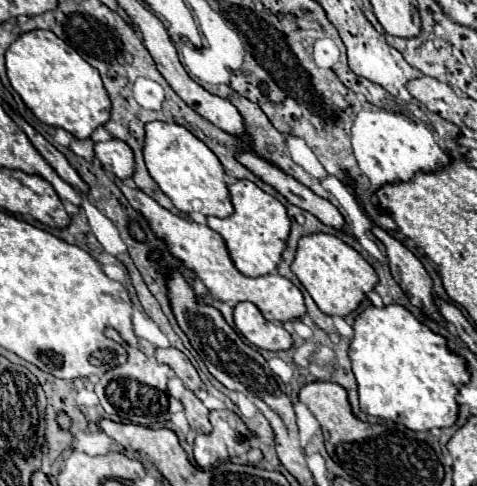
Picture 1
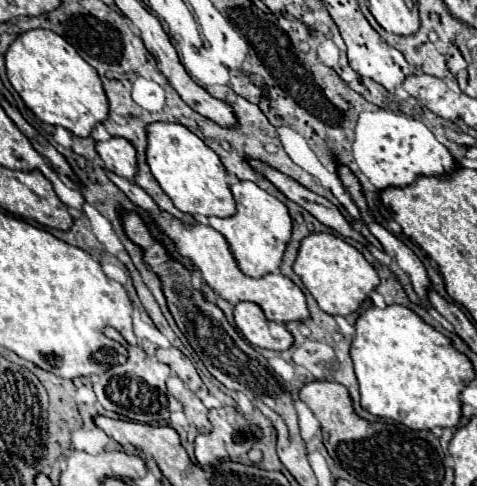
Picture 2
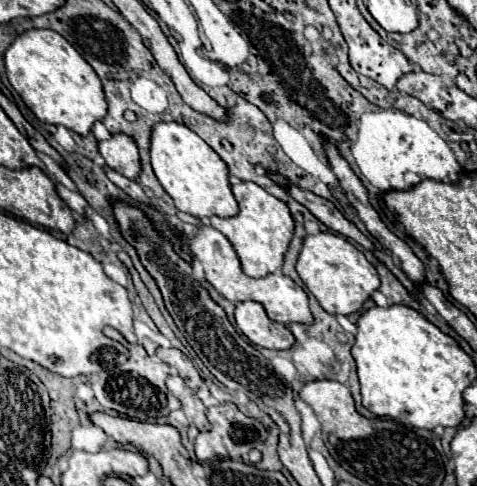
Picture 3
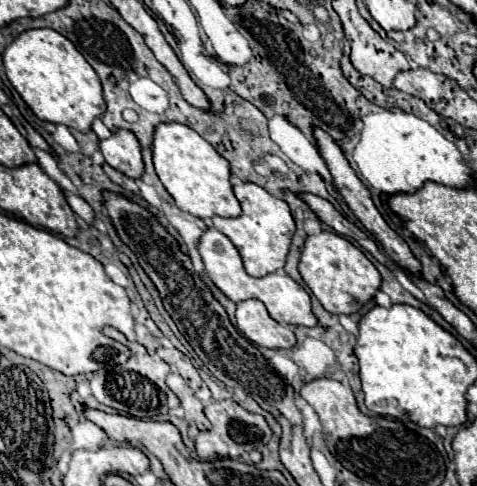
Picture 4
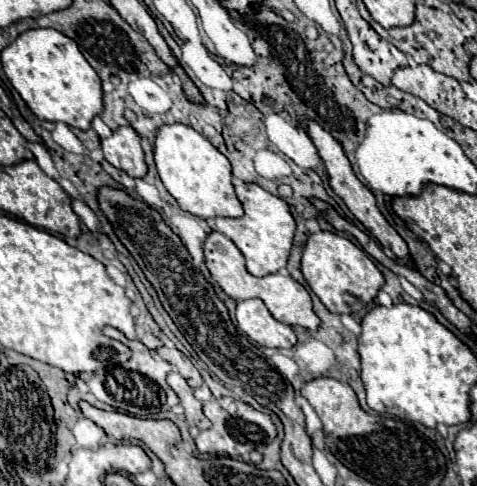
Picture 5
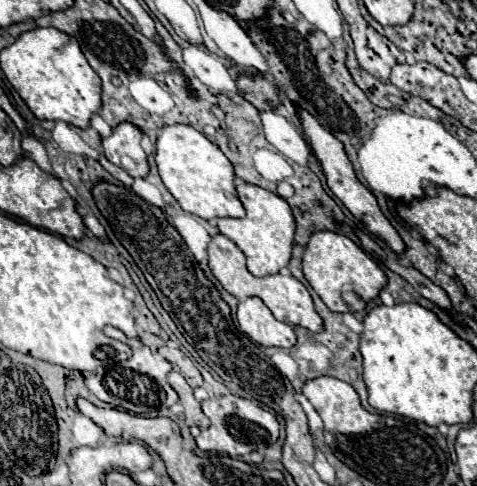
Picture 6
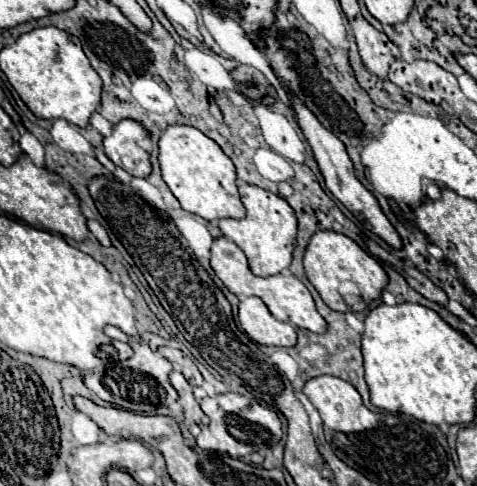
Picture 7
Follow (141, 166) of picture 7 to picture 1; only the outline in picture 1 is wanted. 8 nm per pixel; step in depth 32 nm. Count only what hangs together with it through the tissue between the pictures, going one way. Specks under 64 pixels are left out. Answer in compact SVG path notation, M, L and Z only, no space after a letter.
M108 140L98 142L94 146L96 156L100 158L106 172L116 174L118 178L132 178L134 176L134 152L124 140Z

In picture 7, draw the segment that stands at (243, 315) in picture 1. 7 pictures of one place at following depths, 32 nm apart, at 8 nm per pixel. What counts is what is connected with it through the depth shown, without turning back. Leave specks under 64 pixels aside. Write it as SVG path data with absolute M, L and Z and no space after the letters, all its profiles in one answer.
M258 296L244 298L238 308L238 320L254 342L264 346L295 346L296 328L276 320Z

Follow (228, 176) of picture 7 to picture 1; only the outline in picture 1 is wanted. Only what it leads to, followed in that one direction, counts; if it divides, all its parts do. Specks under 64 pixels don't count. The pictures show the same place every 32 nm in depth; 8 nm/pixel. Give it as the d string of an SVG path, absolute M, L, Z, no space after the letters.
M152 122L146 126L146 142L144 142L144 160L148 166L150 176L156 180L160 190L172 200L172 204L184 212L192 212L192 202L202 202L202 214L204 216L216 216L226 218L234 212L232 198L228 192L228 186L224 182L224 168L218 160L218 156L192 132L188 132L180 124L168 124L168 122Z

